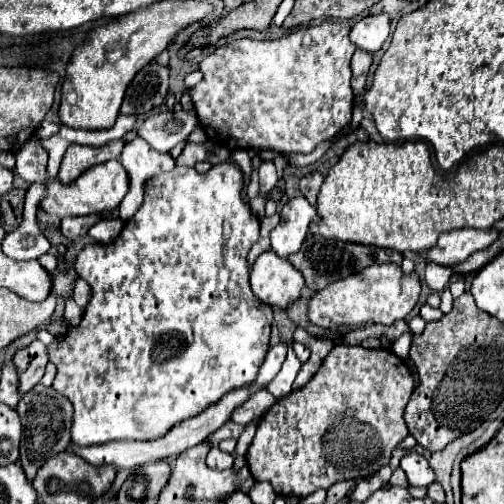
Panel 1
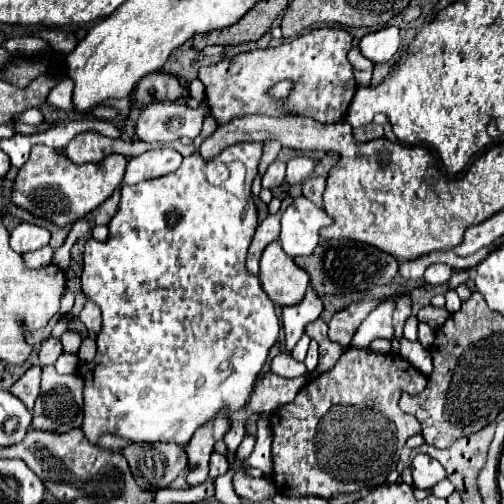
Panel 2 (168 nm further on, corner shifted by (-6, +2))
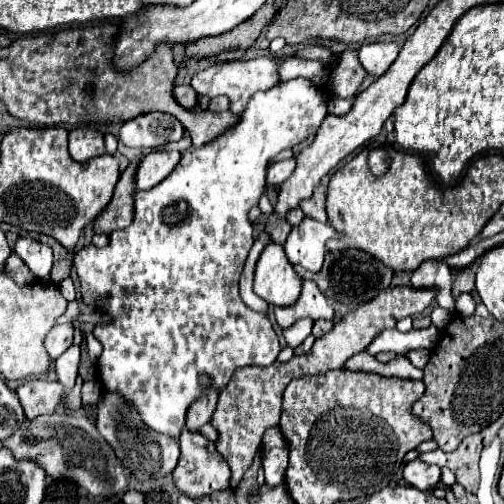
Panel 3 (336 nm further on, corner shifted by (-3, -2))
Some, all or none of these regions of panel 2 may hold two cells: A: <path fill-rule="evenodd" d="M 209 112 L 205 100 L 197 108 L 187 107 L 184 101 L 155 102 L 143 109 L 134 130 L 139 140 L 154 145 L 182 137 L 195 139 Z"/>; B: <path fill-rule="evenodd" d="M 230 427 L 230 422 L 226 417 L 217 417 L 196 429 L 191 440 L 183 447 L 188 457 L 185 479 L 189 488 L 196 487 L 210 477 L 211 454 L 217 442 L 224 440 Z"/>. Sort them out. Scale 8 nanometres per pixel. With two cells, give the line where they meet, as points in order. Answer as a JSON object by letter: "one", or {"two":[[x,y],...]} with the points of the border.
{"A":"one","B":"one"}

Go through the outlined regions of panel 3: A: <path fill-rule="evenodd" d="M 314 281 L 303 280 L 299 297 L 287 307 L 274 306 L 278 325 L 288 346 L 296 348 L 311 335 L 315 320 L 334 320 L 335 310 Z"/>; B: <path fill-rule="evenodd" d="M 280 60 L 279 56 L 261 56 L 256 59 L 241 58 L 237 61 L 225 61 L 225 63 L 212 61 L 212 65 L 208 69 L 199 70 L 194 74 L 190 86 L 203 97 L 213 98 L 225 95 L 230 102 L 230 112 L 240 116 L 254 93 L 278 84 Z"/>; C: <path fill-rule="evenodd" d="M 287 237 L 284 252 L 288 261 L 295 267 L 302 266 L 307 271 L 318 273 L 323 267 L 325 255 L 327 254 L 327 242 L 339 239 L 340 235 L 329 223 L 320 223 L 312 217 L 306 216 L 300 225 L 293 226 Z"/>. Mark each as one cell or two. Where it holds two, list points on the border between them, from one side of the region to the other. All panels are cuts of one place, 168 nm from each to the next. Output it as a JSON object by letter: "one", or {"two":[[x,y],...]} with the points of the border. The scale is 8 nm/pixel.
{"A":{"two":[[314,320],[308,317],[300,318],[284,330]]},"B":"one","C":"one"}

